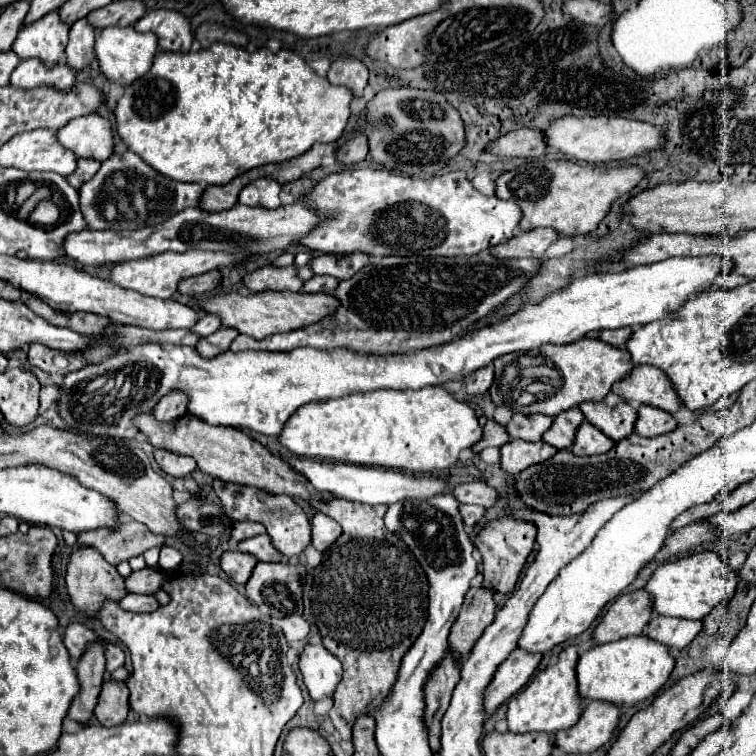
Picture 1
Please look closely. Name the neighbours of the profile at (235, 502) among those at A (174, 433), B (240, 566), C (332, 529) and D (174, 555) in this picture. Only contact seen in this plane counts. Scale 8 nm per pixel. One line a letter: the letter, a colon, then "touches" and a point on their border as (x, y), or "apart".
A: touches (253, 486)
B: apart
C: touches (311, 532)
D: apart

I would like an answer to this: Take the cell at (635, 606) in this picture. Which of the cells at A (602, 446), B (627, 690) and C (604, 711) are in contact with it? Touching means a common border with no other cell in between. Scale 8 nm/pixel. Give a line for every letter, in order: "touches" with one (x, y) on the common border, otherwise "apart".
A: apart
B: touches (619, 639)
C: apart

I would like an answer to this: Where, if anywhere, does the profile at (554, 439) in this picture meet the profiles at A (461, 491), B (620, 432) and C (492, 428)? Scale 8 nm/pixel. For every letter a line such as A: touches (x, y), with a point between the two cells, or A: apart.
A: apart
B: touches (581, 412)
C: apart

